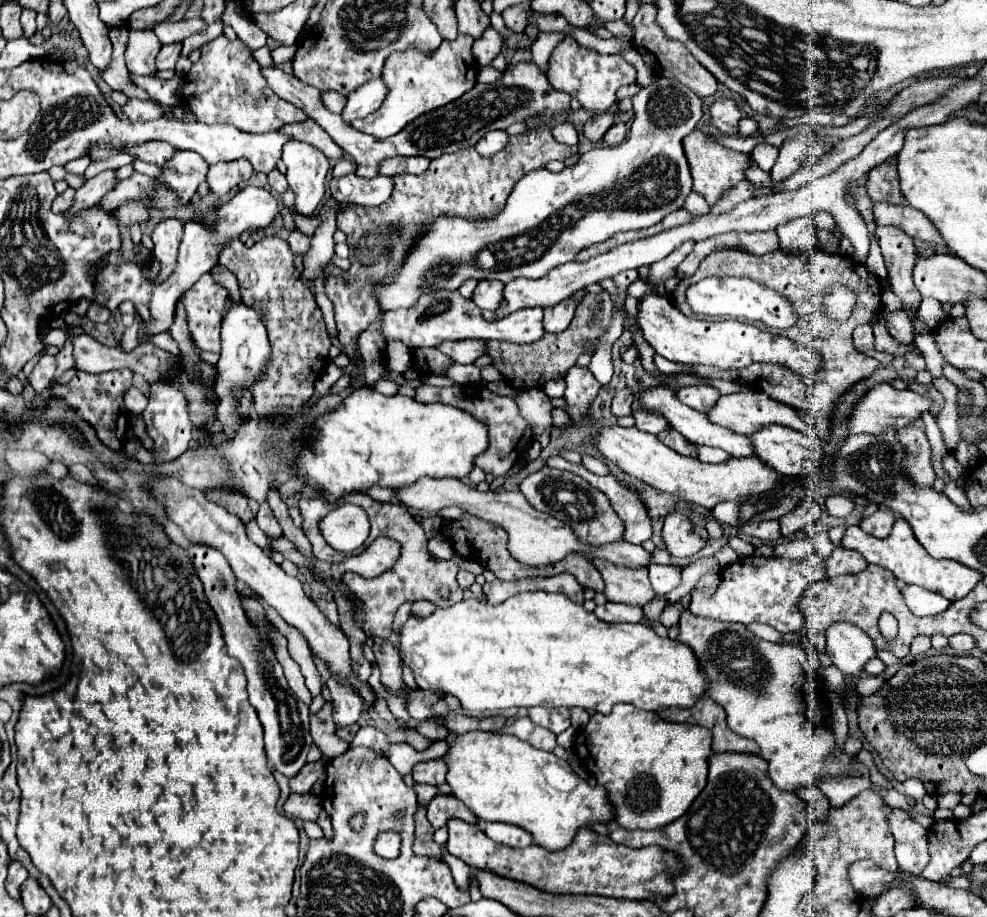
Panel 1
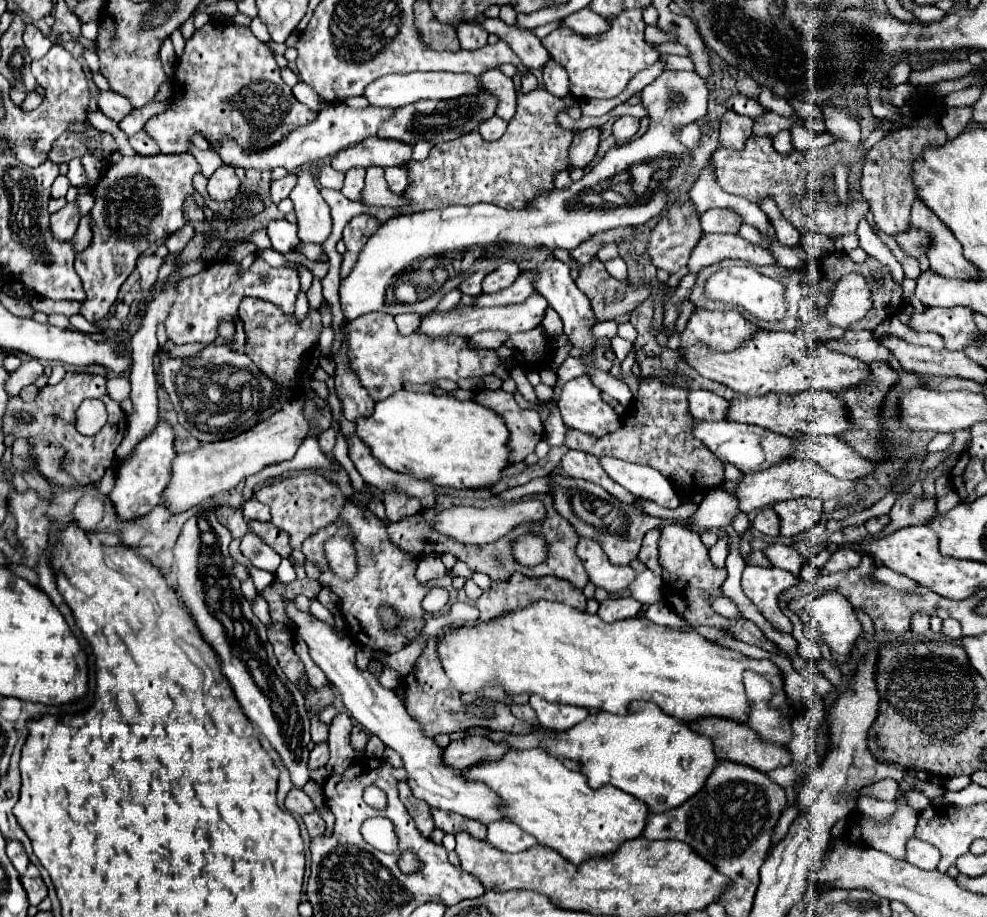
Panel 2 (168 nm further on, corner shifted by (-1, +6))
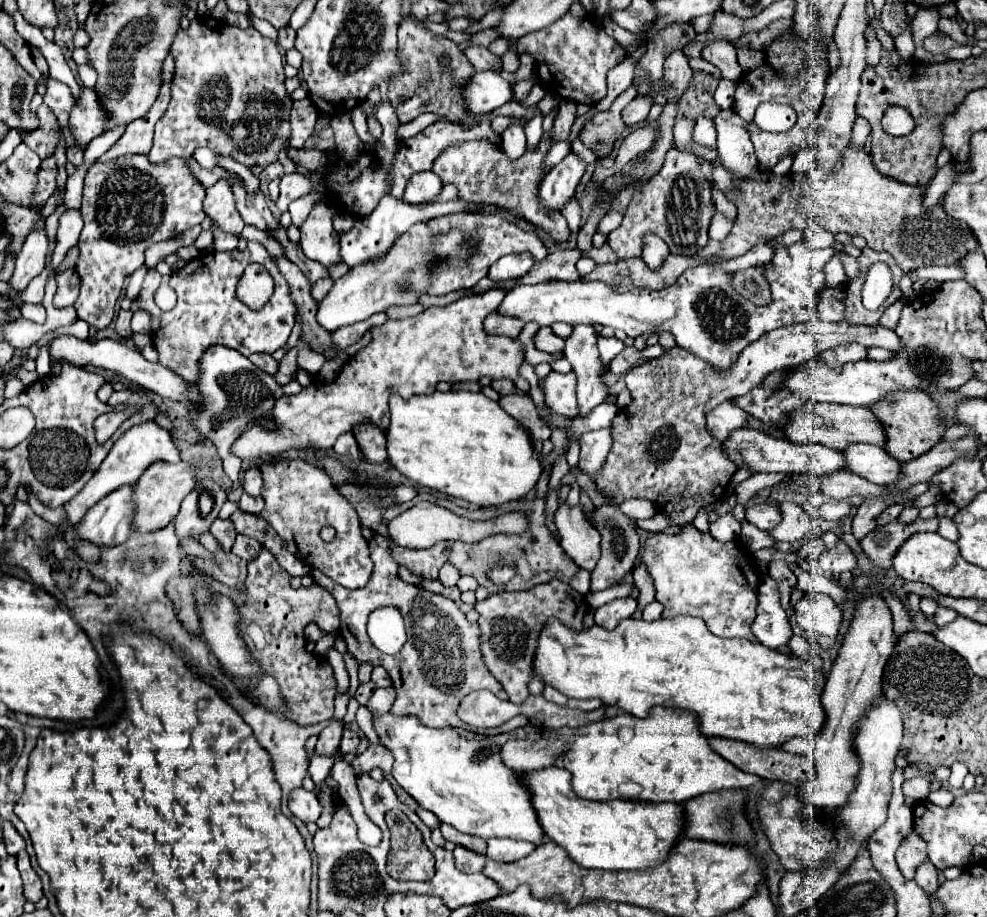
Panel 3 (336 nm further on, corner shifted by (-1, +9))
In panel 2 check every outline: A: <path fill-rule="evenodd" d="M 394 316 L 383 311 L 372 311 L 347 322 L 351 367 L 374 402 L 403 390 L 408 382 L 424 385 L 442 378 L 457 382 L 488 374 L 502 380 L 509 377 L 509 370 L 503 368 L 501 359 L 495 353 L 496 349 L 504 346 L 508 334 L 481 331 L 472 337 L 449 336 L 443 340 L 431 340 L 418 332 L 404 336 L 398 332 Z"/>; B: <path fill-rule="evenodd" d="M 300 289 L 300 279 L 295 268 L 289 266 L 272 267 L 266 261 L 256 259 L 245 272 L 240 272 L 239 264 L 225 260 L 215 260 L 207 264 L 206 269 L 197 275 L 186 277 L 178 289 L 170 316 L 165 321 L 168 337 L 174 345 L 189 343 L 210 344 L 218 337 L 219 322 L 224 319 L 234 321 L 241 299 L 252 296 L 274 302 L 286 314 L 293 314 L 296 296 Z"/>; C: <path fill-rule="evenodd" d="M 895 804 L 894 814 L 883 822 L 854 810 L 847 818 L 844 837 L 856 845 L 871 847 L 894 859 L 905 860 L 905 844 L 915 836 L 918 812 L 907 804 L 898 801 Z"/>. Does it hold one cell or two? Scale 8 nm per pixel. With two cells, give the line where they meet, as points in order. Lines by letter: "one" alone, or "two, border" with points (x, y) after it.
A: two, border (469, 337), (467, 343), (471, 347), (494, 350)
B: one
C: one

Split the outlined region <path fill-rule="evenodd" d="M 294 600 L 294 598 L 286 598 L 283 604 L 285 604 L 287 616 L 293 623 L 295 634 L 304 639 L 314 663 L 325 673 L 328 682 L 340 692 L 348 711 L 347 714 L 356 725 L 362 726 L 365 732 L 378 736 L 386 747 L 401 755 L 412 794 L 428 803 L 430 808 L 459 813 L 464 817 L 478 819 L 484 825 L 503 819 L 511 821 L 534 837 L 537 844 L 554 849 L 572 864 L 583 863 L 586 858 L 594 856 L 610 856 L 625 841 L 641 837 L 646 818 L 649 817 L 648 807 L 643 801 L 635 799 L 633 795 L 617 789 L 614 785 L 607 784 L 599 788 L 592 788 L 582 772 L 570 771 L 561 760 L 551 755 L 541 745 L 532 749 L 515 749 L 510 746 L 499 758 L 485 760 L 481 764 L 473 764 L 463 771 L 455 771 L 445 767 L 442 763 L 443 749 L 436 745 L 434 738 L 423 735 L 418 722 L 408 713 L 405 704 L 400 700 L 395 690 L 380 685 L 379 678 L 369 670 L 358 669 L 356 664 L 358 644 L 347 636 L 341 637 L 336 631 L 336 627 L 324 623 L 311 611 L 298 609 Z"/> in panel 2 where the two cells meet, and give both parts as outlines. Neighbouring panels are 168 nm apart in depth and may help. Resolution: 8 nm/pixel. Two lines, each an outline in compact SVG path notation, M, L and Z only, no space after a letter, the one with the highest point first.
M286 598L283 604L285 604L287 616L293 623L295 634L304 639L314 663L325 673L328 682L340 692L348 711L347 714L354 723L362 726L365 732L378 736L386 747L401 755L412 794L428 803L430 808L459 813L464 817L478 819L484 825L503 820L503 815L499 810L500 799L496 793L483 783L470 782L465 778L463 771L445 767L442 763L443 749L436 745L434 738L423 735L418 722L408 713L395 690L380 685L379 678L369 670L358 669L356 664L358 644L347 636L341 637L336 627L324 623L311 611L298 609L294 600L294 598Z
M539 745L532 749L509 747L499 758L464 769L470 782L487 785L500 799L505 820L521 827L537 844L554 849L572 864L586 858L611 855L625 841L641 837L648 807L614 785L592 788L583 773L570 771L558 758Z

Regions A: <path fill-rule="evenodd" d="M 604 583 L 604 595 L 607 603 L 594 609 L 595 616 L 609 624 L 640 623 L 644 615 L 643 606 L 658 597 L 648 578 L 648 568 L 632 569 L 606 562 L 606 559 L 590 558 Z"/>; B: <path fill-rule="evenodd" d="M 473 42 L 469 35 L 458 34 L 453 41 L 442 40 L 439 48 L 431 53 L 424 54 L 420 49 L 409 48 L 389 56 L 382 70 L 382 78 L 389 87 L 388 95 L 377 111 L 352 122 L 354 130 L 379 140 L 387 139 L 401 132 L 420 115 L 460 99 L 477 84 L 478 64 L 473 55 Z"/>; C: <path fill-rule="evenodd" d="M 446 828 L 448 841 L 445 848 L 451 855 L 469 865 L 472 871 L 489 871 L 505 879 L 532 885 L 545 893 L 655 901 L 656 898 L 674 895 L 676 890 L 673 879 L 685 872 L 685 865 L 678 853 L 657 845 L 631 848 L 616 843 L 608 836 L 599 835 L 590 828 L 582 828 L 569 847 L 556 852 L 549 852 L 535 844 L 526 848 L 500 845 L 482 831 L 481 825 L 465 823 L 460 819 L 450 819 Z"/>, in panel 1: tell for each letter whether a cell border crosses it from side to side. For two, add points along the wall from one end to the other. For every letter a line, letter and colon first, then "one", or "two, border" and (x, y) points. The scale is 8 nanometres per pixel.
A: two, border (607, 601), (611, 600), (613, 602), (637, 605), (642, 608)
B: one
C: one

